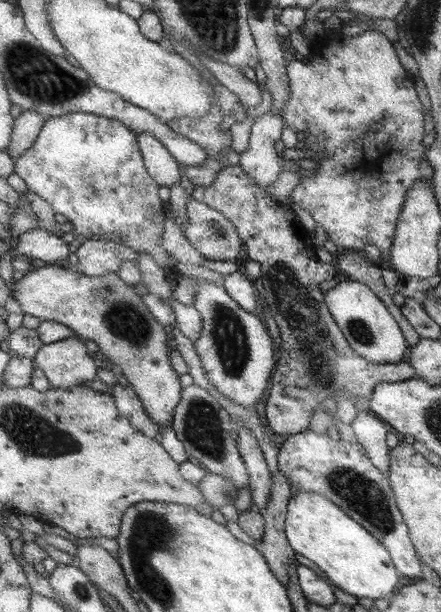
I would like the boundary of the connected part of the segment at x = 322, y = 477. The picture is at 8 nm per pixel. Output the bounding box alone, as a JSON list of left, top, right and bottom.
[278,428,421,578]

